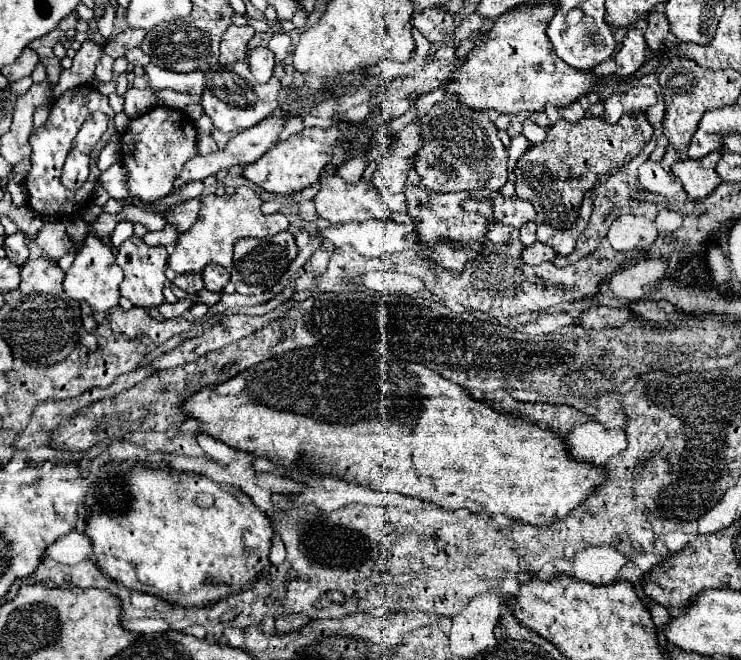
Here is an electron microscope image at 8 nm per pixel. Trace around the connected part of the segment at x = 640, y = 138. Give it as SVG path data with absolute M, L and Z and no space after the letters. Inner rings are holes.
M645 113L623 115L617 125L599 117L583 117L577 123L555 121L543 143L529 147L515 167L515 191L537 209L539 221L557 229L569 229L577 219L585 191L597 187L601 177L637 157L653 137L653 125Z

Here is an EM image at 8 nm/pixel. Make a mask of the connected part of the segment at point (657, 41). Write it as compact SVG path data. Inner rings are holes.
M653 11L649 17L647 17L647 31L645 31L645 41L647 41L647 47L651 51L657 51L661 49L661 45L667 41L669 37L669 23L667 23L667 17L659 11Z

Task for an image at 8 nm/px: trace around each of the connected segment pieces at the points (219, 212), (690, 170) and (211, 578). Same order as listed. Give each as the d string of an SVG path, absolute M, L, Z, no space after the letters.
M237 187L235 195L217 197L213 193L201 197L201 211L197 223L179 235L175 251L171 253L167 265L177 273L201 273L201 269L209 263L217 263L221 267L231 265L233 259L233 245L241 237L257 237L265 239L289 227L289 221L283 213L265 215L261 211L263 199L249 187Z
M719 151L709 153L697 161L685 159L671 167L673 175L683 183L683 189L687 191L689 199L703 199L721 185L721 177L717 177L715 171L717 161L721 161Z
M135 469L127 483L129 495L133 497L127 513L107 513L95 507L85 529L85 535L95 547L93 561L113 581L183 607L201 607L241 591L247 581L257 579L269 567L275 529L267 513L257 509L241 489L229 483L215 483L205 475L189 473L175 477L149 469Z

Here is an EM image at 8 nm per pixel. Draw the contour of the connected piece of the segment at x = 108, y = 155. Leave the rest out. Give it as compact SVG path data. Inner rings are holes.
M101 151L101 155L99 155L99 169L101 171L105 171L107 167L111 167L113 163L117 163L121 159L121 151Z

